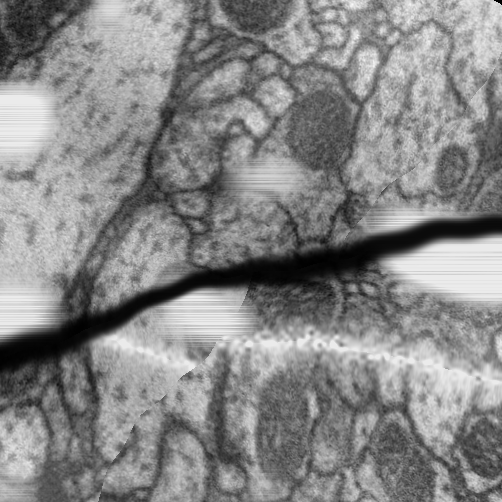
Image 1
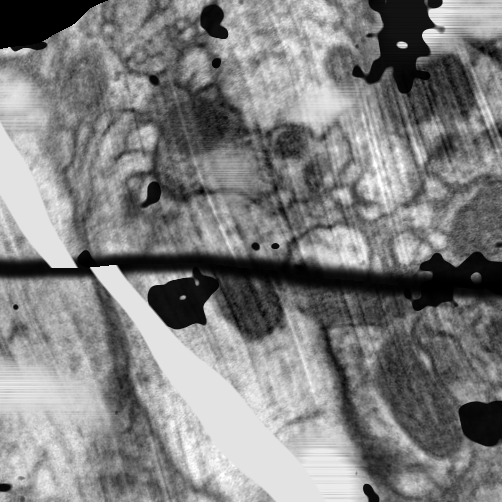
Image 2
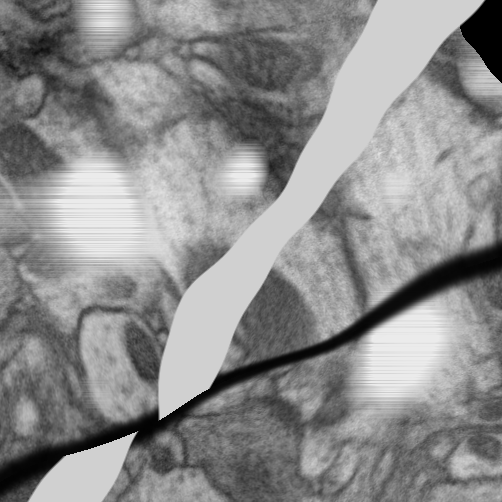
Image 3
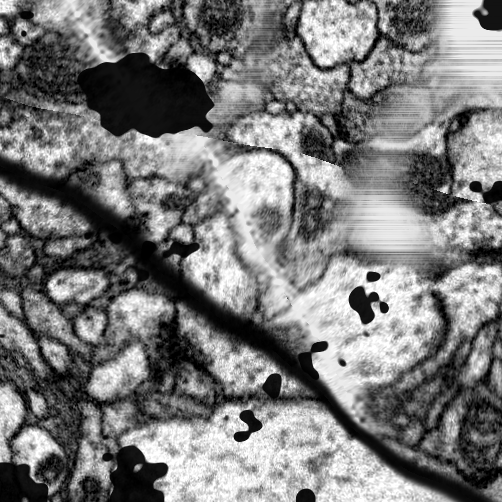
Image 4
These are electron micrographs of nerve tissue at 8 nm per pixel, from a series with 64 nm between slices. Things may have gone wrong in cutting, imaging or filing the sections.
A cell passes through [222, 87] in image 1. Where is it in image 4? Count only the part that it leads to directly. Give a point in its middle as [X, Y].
[89, 324]

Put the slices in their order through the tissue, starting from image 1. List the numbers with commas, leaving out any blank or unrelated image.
1, 2, 3, 4

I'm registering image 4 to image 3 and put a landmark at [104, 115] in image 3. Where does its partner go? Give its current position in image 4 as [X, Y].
[471, 255]

